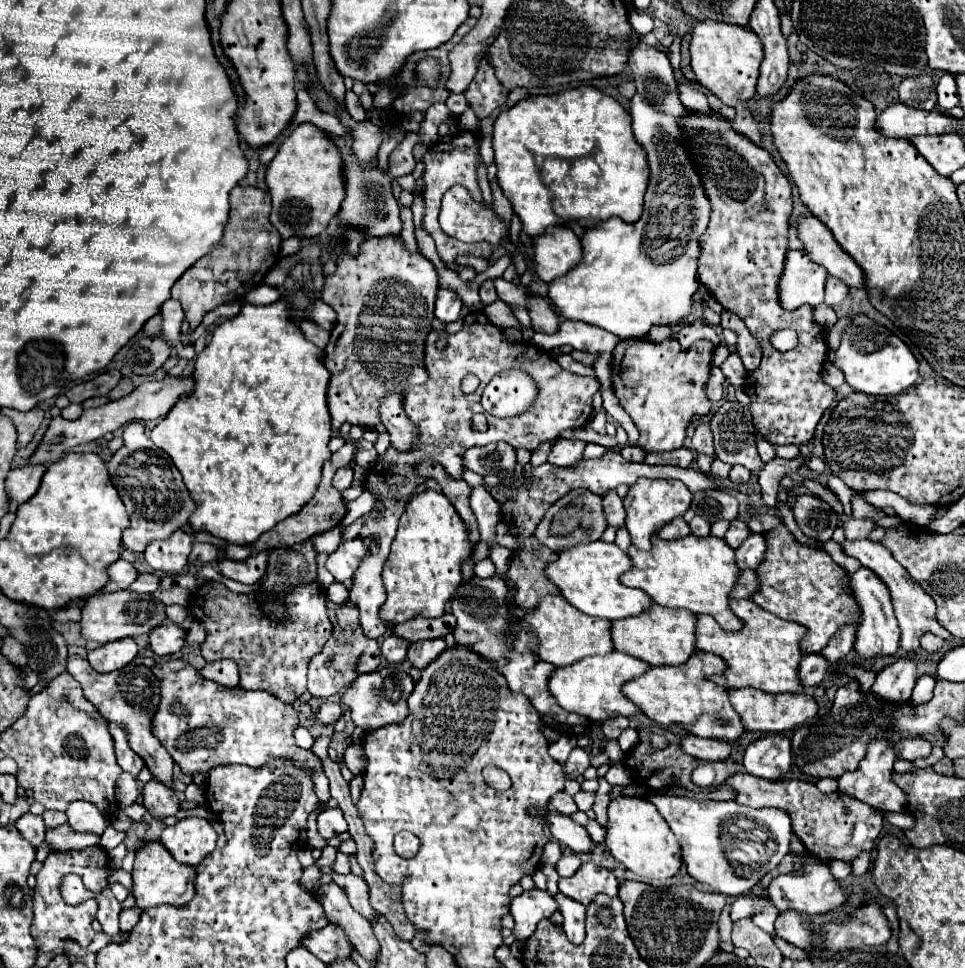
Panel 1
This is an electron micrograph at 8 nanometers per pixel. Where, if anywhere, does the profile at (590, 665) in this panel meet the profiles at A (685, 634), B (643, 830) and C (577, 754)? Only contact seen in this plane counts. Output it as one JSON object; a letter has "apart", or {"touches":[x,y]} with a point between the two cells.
{"A":{"touches":[634,657]},"B":"apart","C":"apart"}

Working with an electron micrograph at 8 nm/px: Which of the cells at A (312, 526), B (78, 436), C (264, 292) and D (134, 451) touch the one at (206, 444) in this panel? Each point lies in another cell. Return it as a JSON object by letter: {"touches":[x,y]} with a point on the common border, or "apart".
{"A":{"touches":[300,509]},"B":{"touches":[183,394]},"C":{"touches":[261,304]},"D":{"touches":[180,474]}}

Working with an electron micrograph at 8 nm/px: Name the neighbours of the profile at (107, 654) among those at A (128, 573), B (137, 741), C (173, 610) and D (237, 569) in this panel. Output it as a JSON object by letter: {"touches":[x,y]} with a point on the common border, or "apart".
{"A":"apart","B":{"touches":[107,671]},"C":"apart","D":"apart"}

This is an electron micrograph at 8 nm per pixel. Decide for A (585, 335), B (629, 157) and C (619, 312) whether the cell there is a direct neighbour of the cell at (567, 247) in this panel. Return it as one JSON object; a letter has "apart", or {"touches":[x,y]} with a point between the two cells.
{"A":"apart","B":{"touches":[551,227]},"C":{"touches":[575,266]}}

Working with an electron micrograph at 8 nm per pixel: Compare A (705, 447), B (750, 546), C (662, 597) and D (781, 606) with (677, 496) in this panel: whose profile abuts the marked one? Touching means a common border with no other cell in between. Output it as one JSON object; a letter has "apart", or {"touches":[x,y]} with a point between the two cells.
{"A":"apart","B":"apart","C":{"touches":[648,549]},"D":"apart"}

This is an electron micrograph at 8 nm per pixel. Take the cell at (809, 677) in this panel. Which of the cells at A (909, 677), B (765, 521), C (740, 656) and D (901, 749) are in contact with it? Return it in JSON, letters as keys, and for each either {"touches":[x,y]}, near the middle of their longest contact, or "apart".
{"A":"apart","B":"apart","C":{"touches":[799,671]},"D":"apart"}

